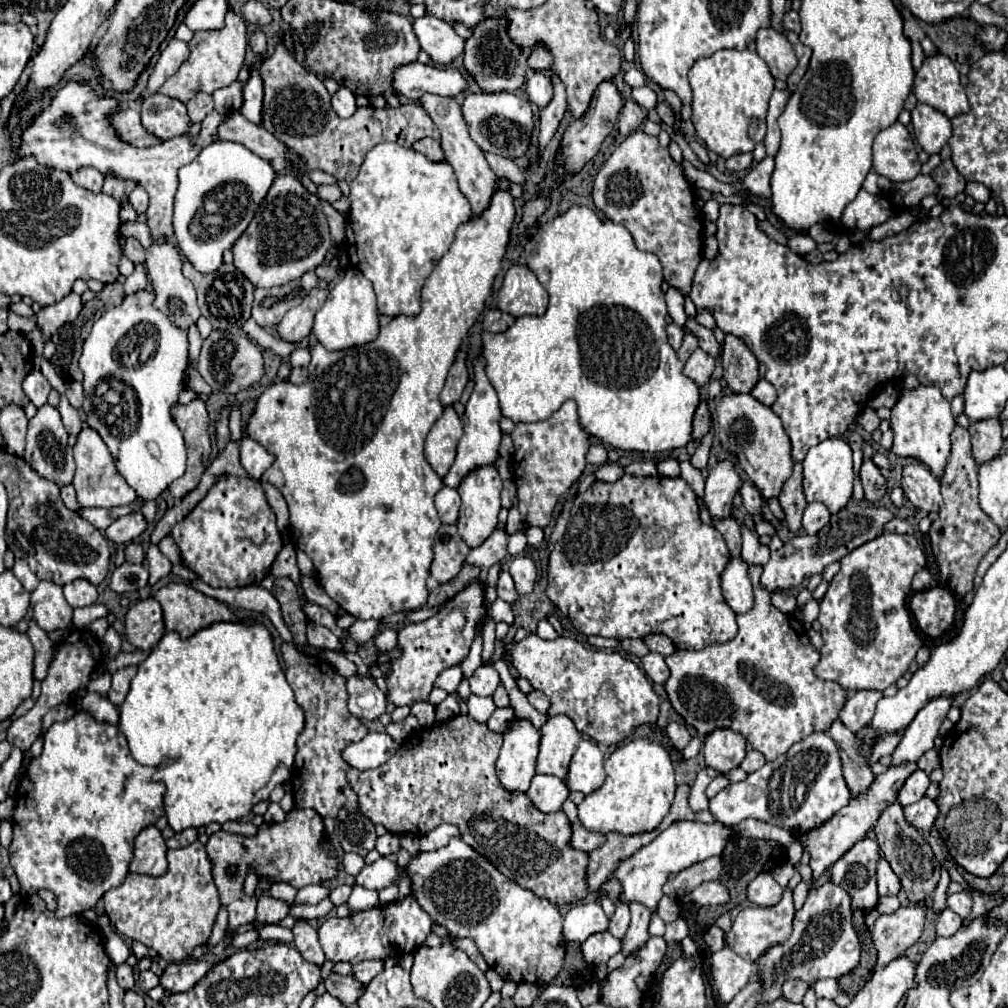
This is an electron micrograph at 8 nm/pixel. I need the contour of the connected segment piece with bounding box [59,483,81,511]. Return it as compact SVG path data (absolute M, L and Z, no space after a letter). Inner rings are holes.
M69 483L69 485L59 485L59 489L61 489L61 499L63 499L63 503L71 509L71 511L79 511L81 507L79 507L79 503L77 503L77 499L75 499L75 489L73 489L73 485Z

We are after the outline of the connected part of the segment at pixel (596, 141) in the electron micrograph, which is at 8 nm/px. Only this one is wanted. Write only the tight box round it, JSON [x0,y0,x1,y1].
[561,81,623,173]

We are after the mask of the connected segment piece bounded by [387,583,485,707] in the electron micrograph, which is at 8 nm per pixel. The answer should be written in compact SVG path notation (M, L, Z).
M471 583L467 585L461 593L457 593L451 601L445 603L445 609L439 611L437 615L421 621L421 623L411 623L407 627L403 627L399 631L399 647L403 649L401 657L395 659L391 663L393 667L393 673L387 677L387 699L393 701L395 707L399 705L413 705L417 701L427 701L431 689L433 689L433 683L437 679L437 675L451 667L451 665L461 665L463 659L467 657L469 653L469 647L471 647L471 641L475 637L475 625L485 621L485 605L483 605L483 585L481 583Z

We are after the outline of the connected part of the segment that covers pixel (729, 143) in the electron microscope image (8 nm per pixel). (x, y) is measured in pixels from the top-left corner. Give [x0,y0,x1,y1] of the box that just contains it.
[689,49,773,157]

